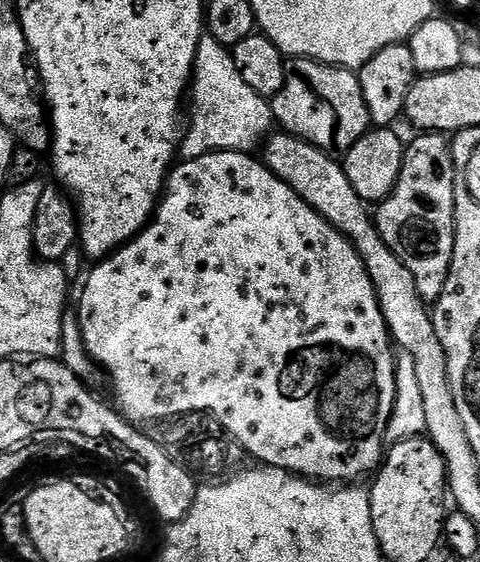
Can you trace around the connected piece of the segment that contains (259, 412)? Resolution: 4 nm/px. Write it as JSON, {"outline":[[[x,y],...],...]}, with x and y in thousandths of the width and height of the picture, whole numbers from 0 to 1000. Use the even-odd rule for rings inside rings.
{"outline":[[[442,269],[400,286],[383,285],[379,290],[367,292],[350,313],[344,342],[338,345],[310,399],[288,418],[273,423],[256,441],[227,457],[213,459],[200,472],[206,473],[183,489],[181,509],[175,511],[173,523],[165,528],[165,544],[160,544],[165,573],[177,603],[177,617],[200,651],[213,662],[217,657],[231,669],[231,678],[240,683],[240,699],[248,705],[246,726],[267,749],[275,753],[292,753],[290,749],[338,753],[350,746],[379,742],[383,735],[438,735],[442,742],[456,747],[467,765],[488,779],[500,801],[515,804],[517,799],[533,813],[533,822],[592,835],[596,842],[613,842],[619,849],[638,849],[658,859],[740,859],[750,854],[746,849],[756,849],[763,842],[767,845],[779,843],[788,836],[802,811],[806,754],[819,738],[819,724],[823,722],[823,698],[827,696],[823,653],[827,644],[815,594],[806,591],[806,577],[794,560],[794,546],[785,539],[785,525],[777,504],[769,496],[769,482],[760,482],[760,468],[752,461],[752,454],[744,454],[744,447],[731,436],[727,423],[700,411],[667,379],[652,375],[652,368],[644,368],[644,361],[635,361],[635,354],[619,349],[592,322],[577,319],[577,311],[558,304],[546,285],[533,283],[519,272]]]}

